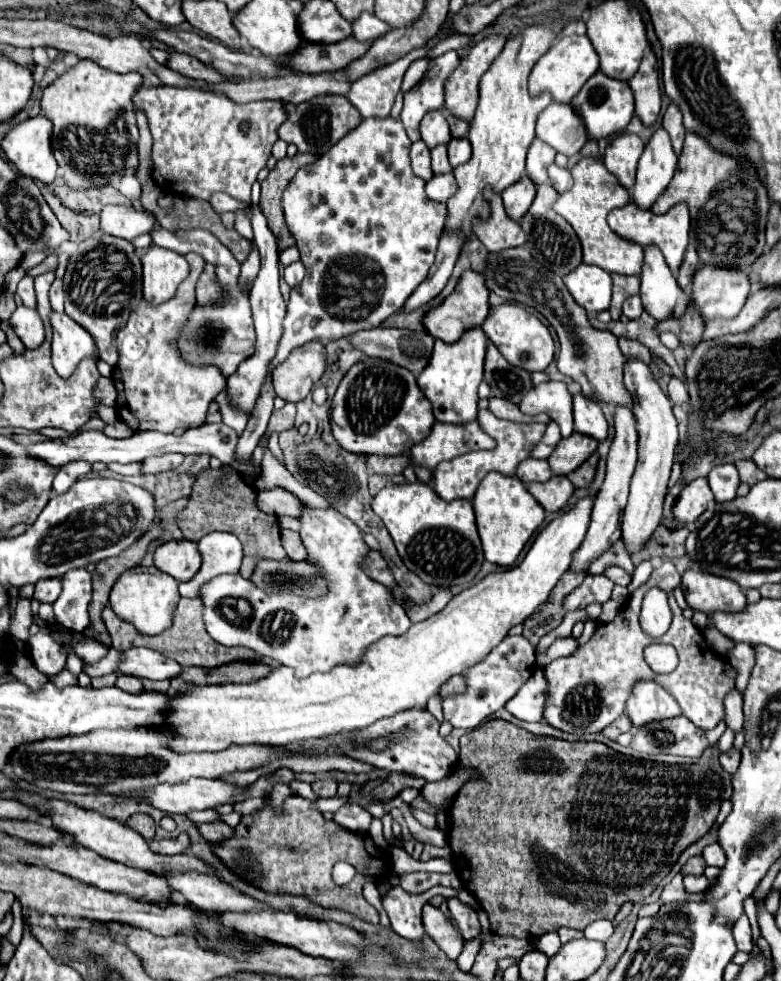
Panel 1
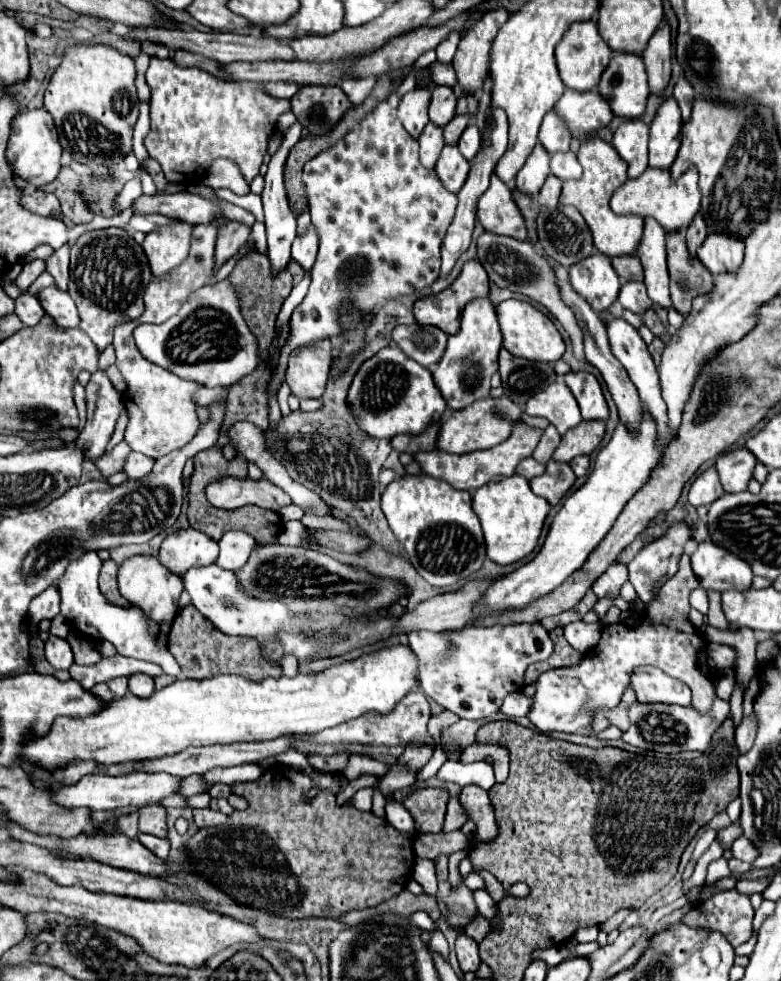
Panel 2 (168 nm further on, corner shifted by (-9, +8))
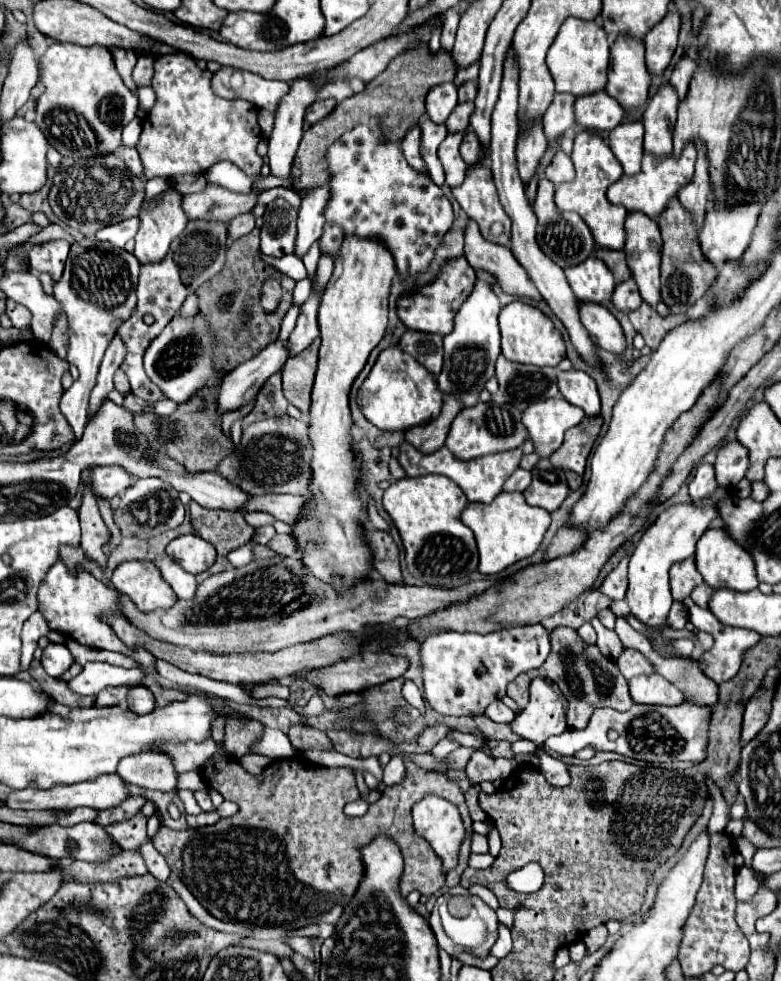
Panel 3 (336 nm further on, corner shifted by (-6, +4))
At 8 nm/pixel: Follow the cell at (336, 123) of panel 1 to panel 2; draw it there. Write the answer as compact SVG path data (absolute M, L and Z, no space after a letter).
M305 85L291 99L291 111L311 135L327 135L353 107L341 87Z

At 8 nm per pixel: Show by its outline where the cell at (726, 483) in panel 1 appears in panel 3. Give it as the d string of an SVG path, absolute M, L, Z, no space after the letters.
M738 441L726 443L716 457L716 481L722 489L732 491L748 471L748 451Z

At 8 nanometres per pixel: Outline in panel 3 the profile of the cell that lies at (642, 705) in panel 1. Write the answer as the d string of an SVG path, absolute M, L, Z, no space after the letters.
M638 675L630 679L630 695L634 703L648 705L678 705L684 701L680 689L676 689L662 675Z

